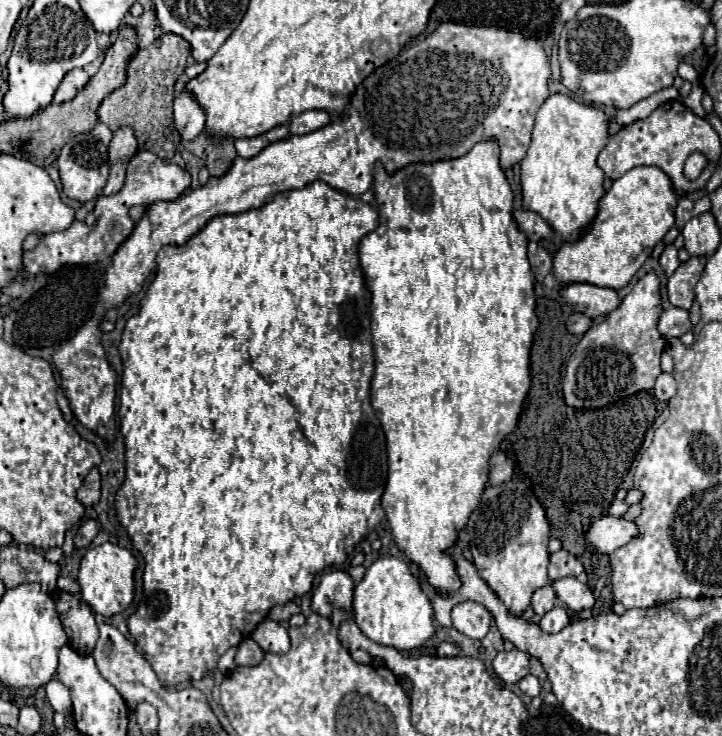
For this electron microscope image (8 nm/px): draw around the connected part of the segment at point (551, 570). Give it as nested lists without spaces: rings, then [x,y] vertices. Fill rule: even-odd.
[[[564,548],[550,554],[550,564],[548,564],[548,576],[550,580],[558,580],[558,578],[566,578],[566,576],[580,576],[584,572],[582,562],[566,552]]]

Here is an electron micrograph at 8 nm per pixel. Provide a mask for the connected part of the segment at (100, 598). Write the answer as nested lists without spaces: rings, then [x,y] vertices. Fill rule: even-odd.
[[[110,542],[100,544],[96,548],[90,548],[80,560],[78,578],[76,578],[80,584],[82,600],[96,614],[102,614],[106,618],[128,608],[128,604],[134,598],[134,578],[132,578],[134,568],[136,568],[136,558],[126,548],[120,548],[120,546],[110,544]]]

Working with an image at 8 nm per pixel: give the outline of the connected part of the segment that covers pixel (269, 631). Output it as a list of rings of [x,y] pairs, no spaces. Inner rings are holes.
[[[264,620],[252,634],[252,638],[260,644],[264,652],[272,654],[286,654],[290,650],[290,638],[288,638],[288,628],[274,622],[274,620]]]

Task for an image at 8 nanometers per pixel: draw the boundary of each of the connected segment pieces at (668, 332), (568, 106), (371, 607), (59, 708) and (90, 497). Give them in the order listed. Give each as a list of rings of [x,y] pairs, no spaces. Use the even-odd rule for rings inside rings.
[[[668,308],[660,314],[658,320],[658,330],[664,338],[672,338],[672,336],[682,336],[686,330],[692,330],[690,318],[688,318],[688,310],[680,310],[680,308]]]
[[[554,94],[540,106],[536,124],[532,130],[532,142],[526,156],[520,162],[520,184],[522,184],[522,208],[540,214],[562,242],[574,242],[592,224],[598,214],[598,202],[604,196],[604,172],[596,164],[598,152],[608,142],[608,120],[600,108],[578,104],[566,94]]]
[[[394,556],[380,558],[366,570],[366,576],[354,590],[354,612],[356,624],[370,640],[384,646],[394,646],[396,650],[420,648],[436,634],[432,620],[434,610],[420,586],[420,580],[410,572],[408,562]]]
[[[56,678],[46,684],[46,698],[52,704],[56,712],[62,712],[64,716],[72,714],[72,702],[70,702],[70,690],[58,682]]]
[[[92,468],[84,478],[82,486],[78,488],[78,500],[84,506],[94,506],[100,500],[100,474],[98,468]]]

